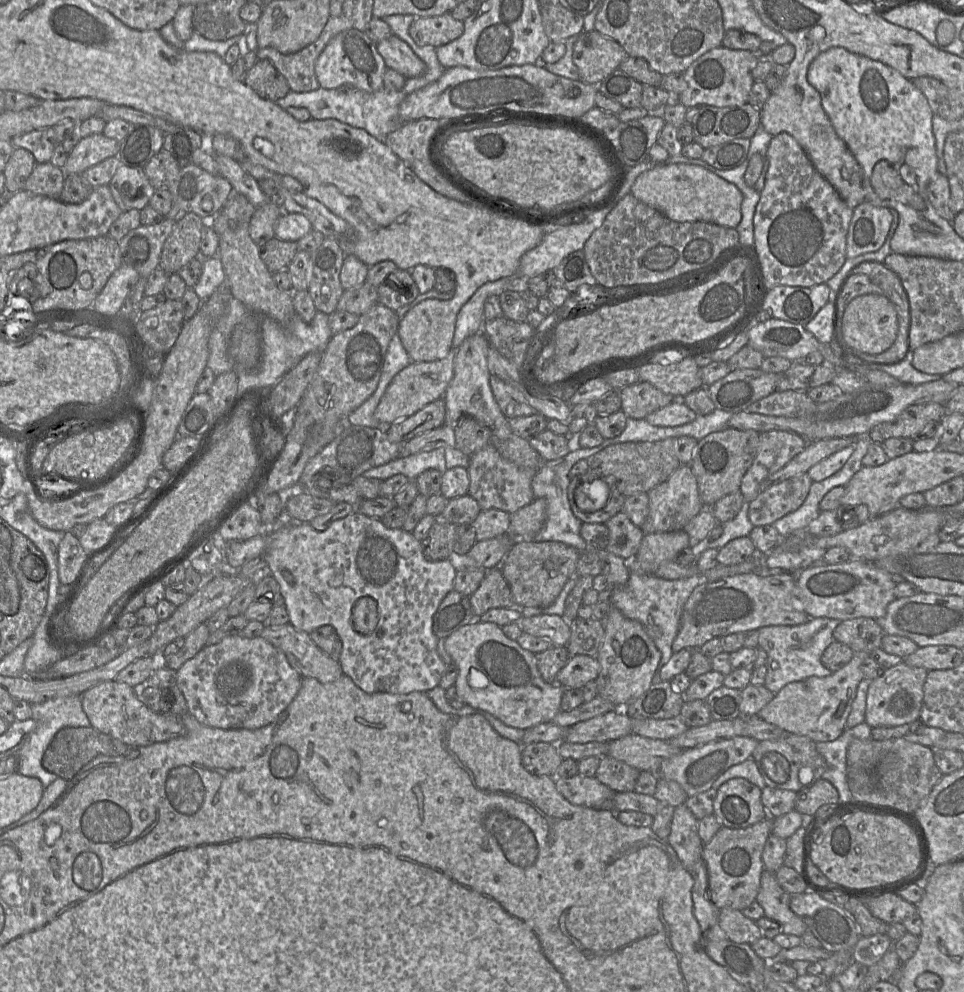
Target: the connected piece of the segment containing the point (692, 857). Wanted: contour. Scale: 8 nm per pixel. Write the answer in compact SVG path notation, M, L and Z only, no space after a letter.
M684 804L675 808L667 838L682 864L691 870L702 859L704 843L698 834L698 819Z

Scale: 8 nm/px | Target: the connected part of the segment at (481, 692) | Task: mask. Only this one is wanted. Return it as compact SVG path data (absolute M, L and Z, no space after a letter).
M478 622L457 629L439 640L438 654L448 668L455 667L457 670L454 687L458 698L470 707L490 713L507 726L527 730L539 724L551 723L561 711L564 688L556 683L547 683L538 670L535 654L506 637L497 624Z

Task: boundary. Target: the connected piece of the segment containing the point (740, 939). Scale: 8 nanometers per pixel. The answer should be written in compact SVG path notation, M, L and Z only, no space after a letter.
M720 909L718 925L725 936L736 943L751 945L762 937L755 921L747 918L741 911L736 909Z

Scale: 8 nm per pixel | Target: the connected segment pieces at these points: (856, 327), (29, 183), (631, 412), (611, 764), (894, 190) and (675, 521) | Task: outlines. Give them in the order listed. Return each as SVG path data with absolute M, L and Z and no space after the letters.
M865 294L854 298L846 306L842 318L842 337L847 345L868 354L886 351L898 333L898 316L892 302L879 294Z
M51 162L35 164L25 183L25 190L41 196L59 199L66 173Z
M643 381L624 387L619 393L621 410L628 418L634 419L645 419L647 415L669 405L675 398Z
M609 756L601 758L595 779L615 793L632 792L640 775L640 770Z
M886 160L878 161L873 167L871 185L881 198L895 199L919 211L931 204L928 199L928 188L925 192L913 191L904 183L902 175L898 175L894 165Z
M680 465L664 482L648 492L649 512L642 526L644 535L684 530L703 509L696 478L690 465Z

